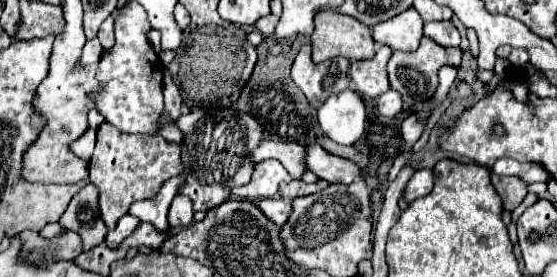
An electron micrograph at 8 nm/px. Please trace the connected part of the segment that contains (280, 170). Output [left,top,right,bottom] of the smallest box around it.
[231,159,291,201]

